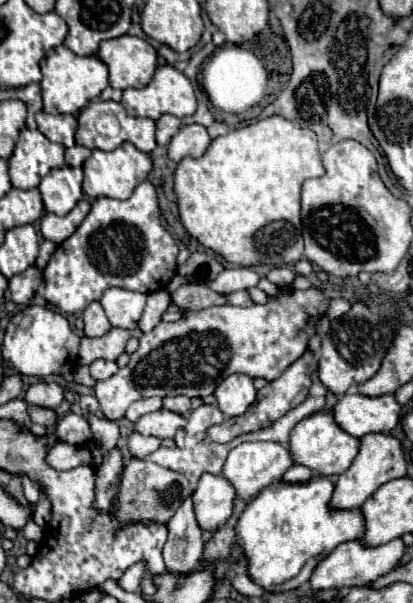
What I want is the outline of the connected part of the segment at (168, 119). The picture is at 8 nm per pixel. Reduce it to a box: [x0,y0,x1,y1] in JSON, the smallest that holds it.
[157,114,183,146]

